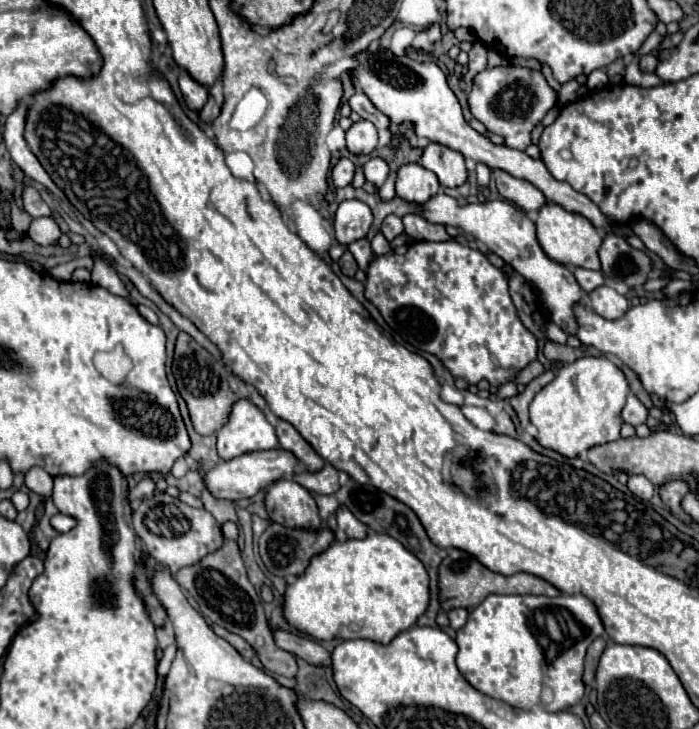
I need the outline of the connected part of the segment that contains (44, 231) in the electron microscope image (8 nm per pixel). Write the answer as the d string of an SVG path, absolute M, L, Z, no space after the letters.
M43 216L43 218L33 220L27 234L39 246L51 246L61 238L61 230L51 216Z

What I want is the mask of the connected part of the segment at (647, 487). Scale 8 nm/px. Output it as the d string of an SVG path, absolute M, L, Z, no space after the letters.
M641 474L629 476L627 488L629 488L635 496L639 496L641 500L651 500L651 496L653 496L653 492L655 492L655 486L653 486L645 476L641 476Z

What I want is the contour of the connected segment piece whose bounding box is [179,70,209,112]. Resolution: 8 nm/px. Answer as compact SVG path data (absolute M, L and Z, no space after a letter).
M185 70L181 72L179 76L179 86L181 86L181 92L183 92L183 98L185 98L185 104L191 108L191 110L201 110L209 98L209 88L199 84L197 80L193 80Z

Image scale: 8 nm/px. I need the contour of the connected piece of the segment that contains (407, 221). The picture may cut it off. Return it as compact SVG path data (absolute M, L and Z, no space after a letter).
M407 214L403 216L403 224L405 224L405 234L413 240L419 241L448 241L453 240L445 226L439 224L429 224L425 218L417 216L417 214Z

